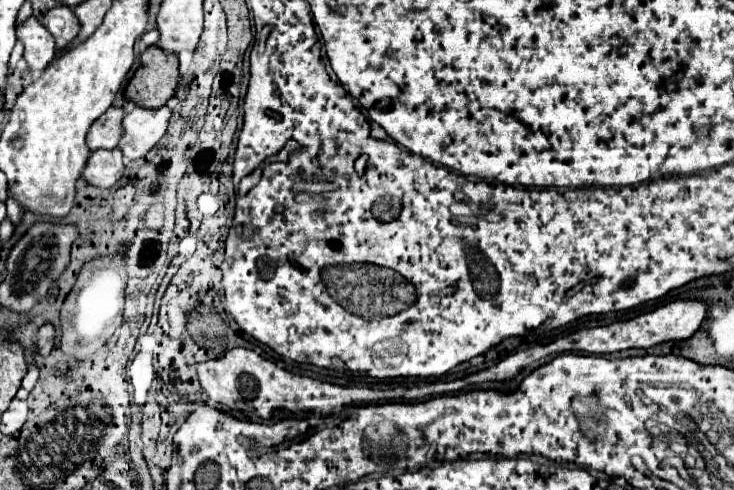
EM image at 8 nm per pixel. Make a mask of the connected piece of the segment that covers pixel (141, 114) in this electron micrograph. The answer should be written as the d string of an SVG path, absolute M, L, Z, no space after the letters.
M134 107L122 121L122 137L118 149L128 159L144 157L166 133L172 111L168 107L142 109Z

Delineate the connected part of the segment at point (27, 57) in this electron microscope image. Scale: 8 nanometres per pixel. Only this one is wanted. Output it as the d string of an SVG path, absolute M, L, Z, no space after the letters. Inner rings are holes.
M30 15L26 21L16 25L16 37L24 45L24 55L22 61L28 71L44 71L46 65L54 57L54 37L46 31L46 27Z

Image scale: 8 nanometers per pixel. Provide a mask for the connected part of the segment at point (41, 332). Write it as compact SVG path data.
M46 323L38 329L38 335L36 335L36 353L46 357L50 351L52 351L52 345L54 345L54 325Z

